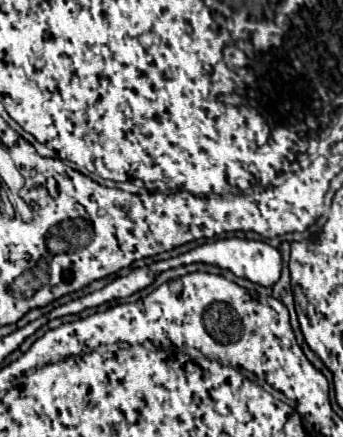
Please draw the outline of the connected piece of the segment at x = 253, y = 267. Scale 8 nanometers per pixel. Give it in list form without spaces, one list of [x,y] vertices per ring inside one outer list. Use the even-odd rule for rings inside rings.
[[[224,238],[216,242],[206,242],[202,246],[196,246],[190,250],[190,264],[192,262],[204,262],[204,264],[214,264],[224,270],[234,272],[236,276],[244,276],[250,282],[256,282],[260,286],[272,286],[280,280],[280,270],[282,270],[282,256],[276,248],[272,248],[266,242],[260,240],[246,240],[246,238]]]

